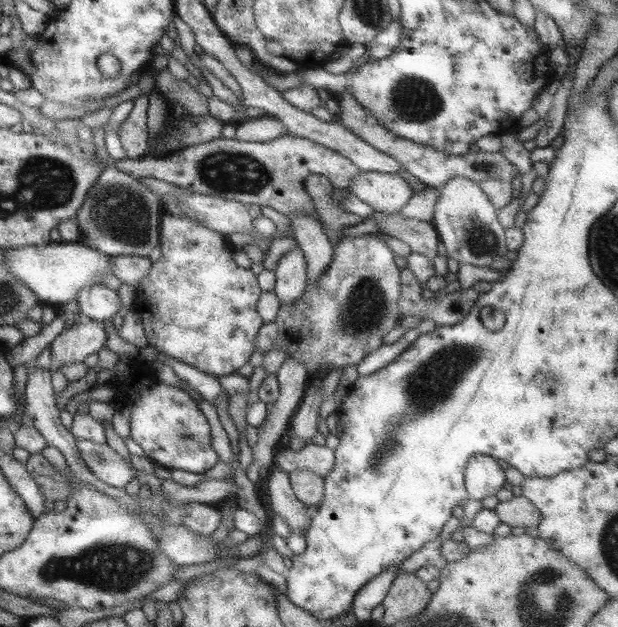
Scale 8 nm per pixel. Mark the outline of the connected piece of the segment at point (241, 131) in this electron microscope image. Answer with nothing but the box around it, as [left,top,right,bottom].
[236,116,288,142]

